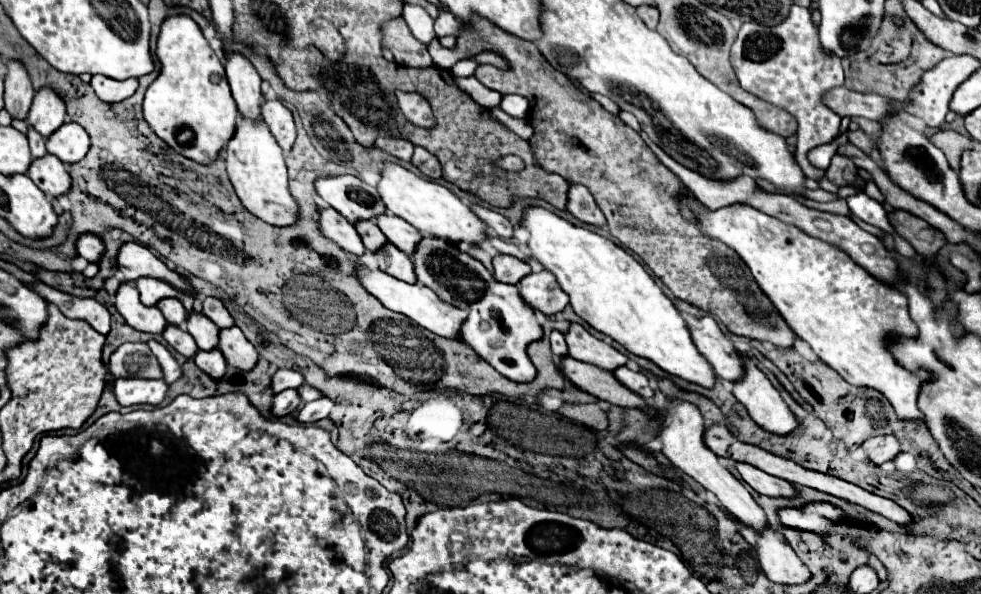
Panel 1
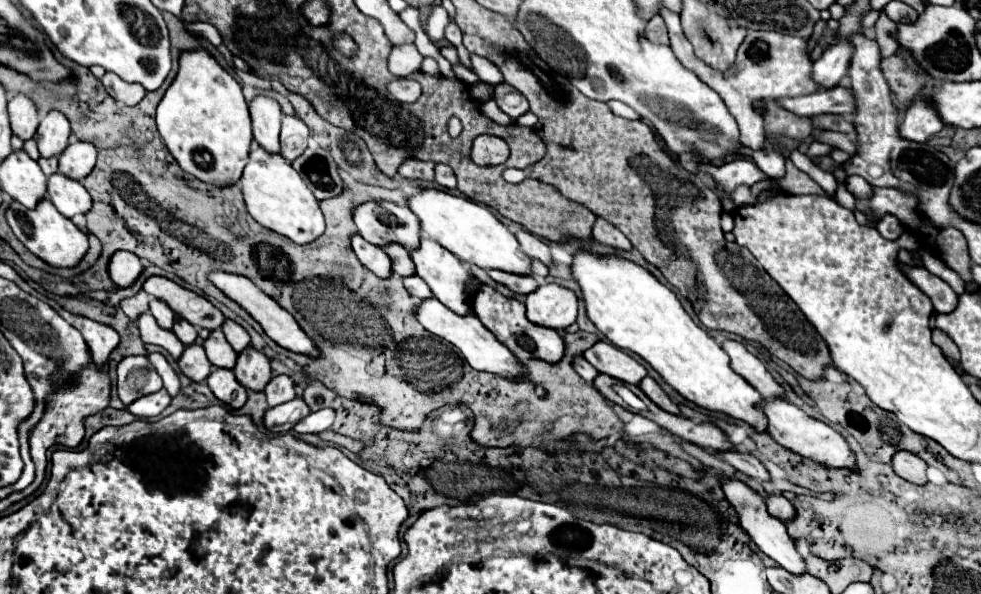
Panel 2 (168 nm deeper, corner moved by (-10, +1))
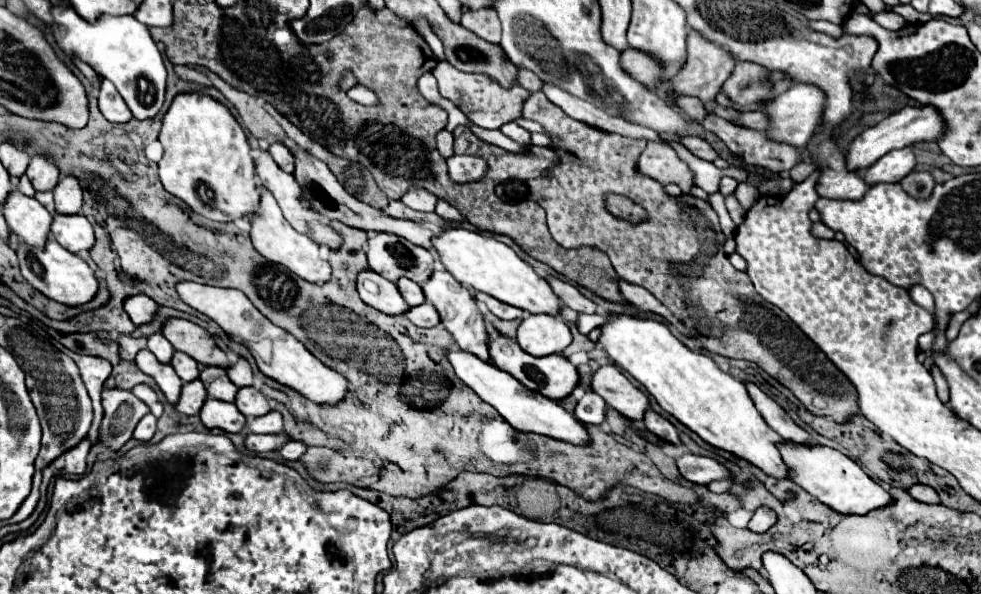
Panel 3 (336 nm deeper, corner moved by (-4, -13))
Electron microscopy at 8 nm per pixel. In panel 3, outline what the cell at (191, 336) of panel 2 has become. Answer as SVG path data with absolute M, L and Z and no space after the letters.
M175 351L175 353L173 353L173 359L171 359L171 365L175 367L177 375L179 375L185 383L189 383L189 381L193 381L193 379L199 377L197 363L195 363L195 359L191 359L187 353Z

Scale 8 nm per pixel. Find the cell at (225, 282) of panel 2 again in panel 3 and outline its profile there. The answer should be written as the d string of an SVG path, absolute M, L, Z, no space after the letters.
M191 281L179 283L177 291L187 305L191 305L193 309L205 313L215 323L219 323L231 339L247 345L263 375L277 379L279 383L299 391L303 397L315 403L339 403L339 399L343 399L343 395L347 393L347 381L343 375L323 365L315 355L311 355L305 349L303 343L299 343L285 329L273 325L259 309L251 305L251 301L241 291L211 287L211 285L191 283Z

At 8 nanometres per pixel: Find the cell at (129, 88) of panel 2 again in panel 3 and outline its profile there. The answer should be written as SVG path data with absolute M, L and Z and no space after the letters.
M103 79L101 82L98 107L111 123L131 121L131 117L133 117L127 103L123 101L123 97L117 93L117 89L107 79Z

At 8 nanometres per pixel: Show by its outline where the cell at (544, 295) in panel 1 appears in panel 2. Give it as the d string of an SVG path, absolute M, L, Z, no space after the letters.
M547 283L525 297L527 319L549 329L567 329L577 319L577 297L573 291Z

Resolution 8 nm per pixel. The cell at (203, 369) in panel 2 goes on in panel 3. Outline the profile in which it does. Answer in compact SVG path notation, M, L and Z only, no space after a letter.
M195 379L195 381L183 385L181 397L179 397L175 409L181 411L181 413L185 413L185 415L195 415L195 413L199 413L199 409L201 409L201 405L203 405L205 399L207 399L205 387L203 387L201 379Z

